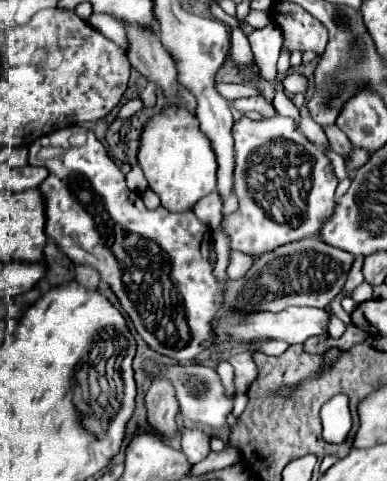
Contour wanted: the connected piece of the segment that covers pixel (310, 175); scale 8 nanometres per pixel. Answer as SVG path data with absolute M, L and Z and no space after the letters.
M275 114L273 118L263 118L259 122L243 116L233 126L233 138L235 138L235 194L239 196L239 210L223 220L225 232L231 238L231 248L245 254L265 254L283 244L319 234L319 228L325 222L325 218L333 214L337 188L337 176L321 148L311 144L297 130L293 118L281 114Z

